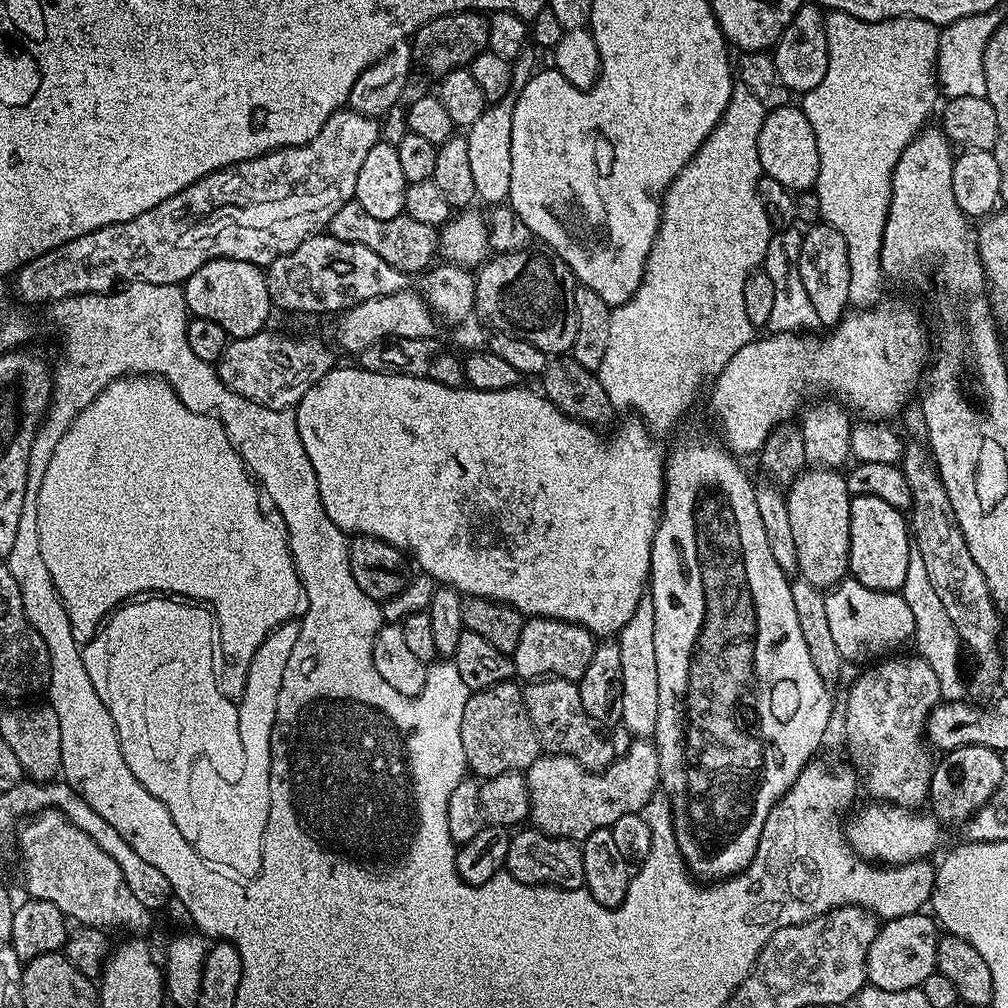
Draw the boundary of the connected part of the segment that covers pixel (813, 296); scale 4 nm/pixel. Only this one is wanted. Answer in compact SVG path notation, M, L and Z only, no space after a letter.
M826 223L811 225L803 233L798 263L803 285L806 286L810 303L814 306L814 312L818 314L821 325L839 324L841 316L845 315L850 308L848 302L850 298L850 254L846 254L846 238L842 238L842 234L838 234L836 228Z

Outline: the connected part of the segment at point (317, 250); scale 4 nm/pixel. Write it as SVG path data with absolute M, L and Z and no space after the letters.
M317 234L304 240L290 254L282 254L274 263L267 265L266 286L277 309L285 308L288 312L333 312L339 314L363 300L378 298L386 294L403 292L409 287L409 277L403 272L394 270L390 262L378 258L374 250L366 250L366 246L358 246L354 242L342 242L327 234Z

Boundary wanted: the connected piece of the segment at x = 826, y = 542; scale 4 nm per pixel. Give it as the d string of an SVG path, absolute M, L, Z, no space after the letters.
M809 467L787 489L790 527L798 549L798 573L815 588L831 589L849 575L852 498L845 473L834 468Z

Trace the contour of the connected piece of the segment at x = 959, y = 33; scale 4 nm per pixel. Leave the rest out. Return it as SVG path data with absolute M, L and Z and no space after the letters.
M993 10L962 18L953 24L943 25L938 44L938 62L936 63L936 82L941 93L945 92L948 100L954 98L985 98L986 70L984 55L990 38L1002 19L1001 13Z

